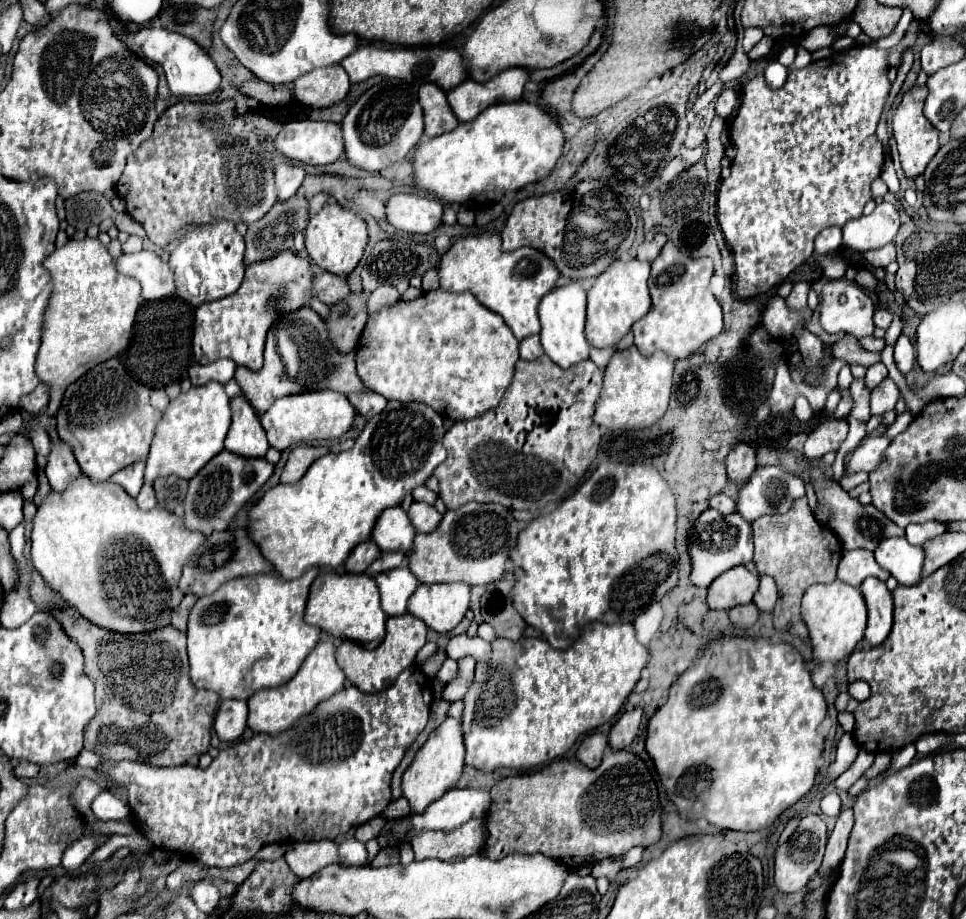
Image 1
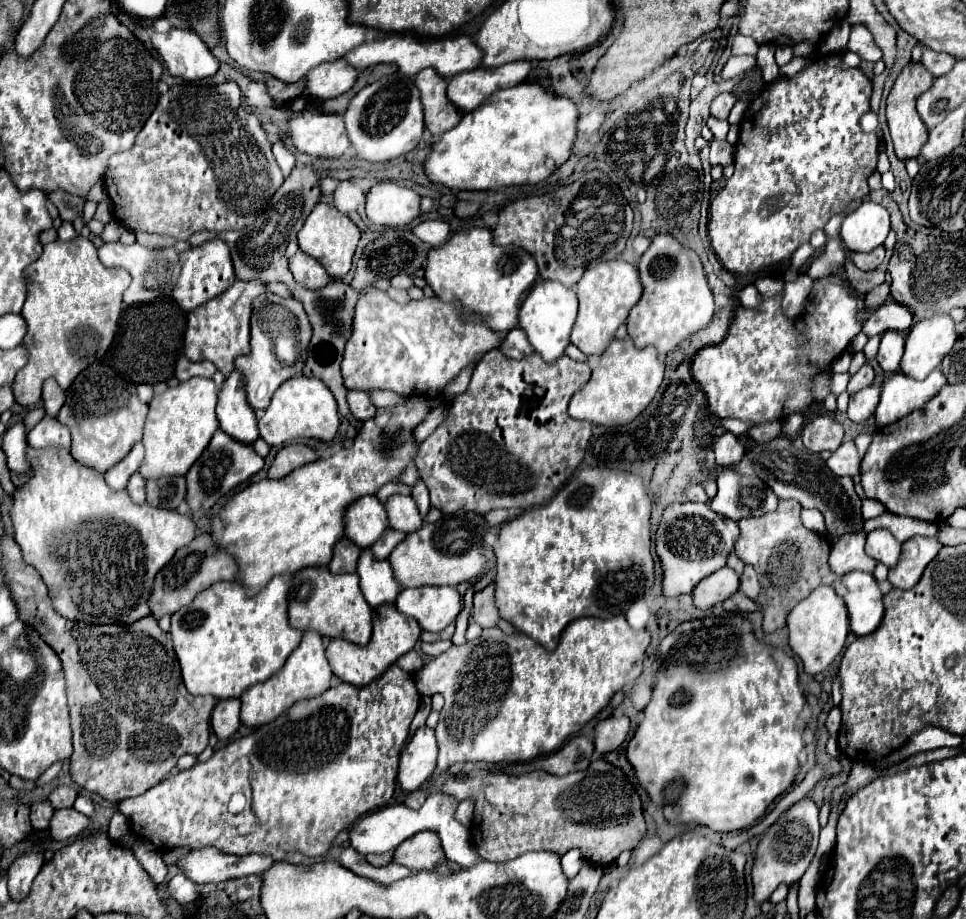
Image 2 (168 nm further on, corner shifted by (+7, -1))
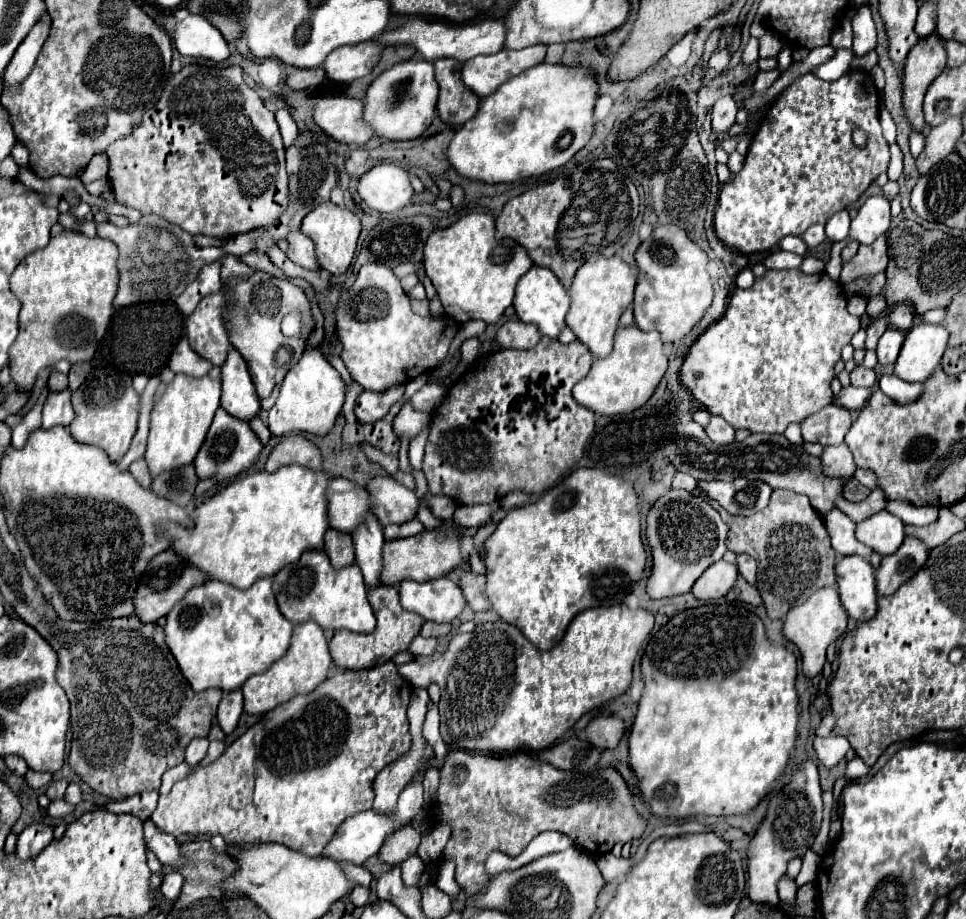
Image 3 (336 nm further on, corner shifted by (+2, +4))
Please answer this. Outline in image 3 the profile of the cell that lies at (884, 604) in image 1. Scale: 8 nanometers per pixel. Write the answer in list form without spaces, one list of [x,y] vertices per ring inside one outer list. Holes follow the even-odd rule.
[[[845,556],[835,564],[839,598],[843,608],[857,622],[865,622],[877,612],[875,570],[861,556]]]

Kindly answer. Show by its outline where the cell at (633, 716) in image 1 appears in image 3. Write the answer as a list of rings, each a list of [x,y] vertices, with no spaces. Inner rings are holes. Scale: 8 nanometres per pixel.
[[[597,716],[585,728],[587,740],[601,750],[615,748],[619,744],[623,732],[625,732],[625,724],[617,716]]]

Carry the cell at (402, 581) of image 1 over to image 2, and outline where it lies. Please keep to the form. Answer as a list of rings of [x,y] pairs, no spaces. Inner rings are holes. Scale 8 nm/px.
[[[366,549],[364,557],[360,557],[360,587],[370,603],[370,607],[380,607],[380,605],[390,605],[396,601],[400,595],[402,587],[394,579],[394,571],[388,561],[376,561],[372,557],[372,551]]]

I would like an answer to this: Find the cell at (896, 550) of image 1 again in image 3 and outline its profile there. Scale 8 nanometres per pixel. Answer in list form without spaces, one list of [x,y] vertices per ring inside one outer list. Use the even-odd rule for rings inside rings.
[[[887,510],[877,512],[877,514],[869,516],[867,520],[859,522],[855,528],[855,534],[857,534],[859,542],[873,548],[881,556],[897,552],[905,538],[903,522],[897,516],[889,514]]]

